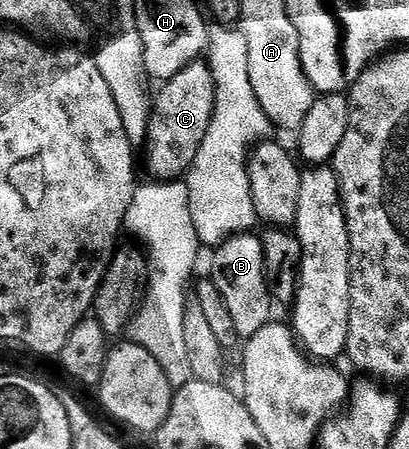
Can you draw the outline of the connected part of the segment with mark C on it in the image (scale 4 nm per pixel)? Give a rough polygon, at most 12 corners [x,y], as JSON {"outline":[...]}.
{"outline":[[196,60],[159,89],[146,169],[185,178],[208,135],[212,71]]}

